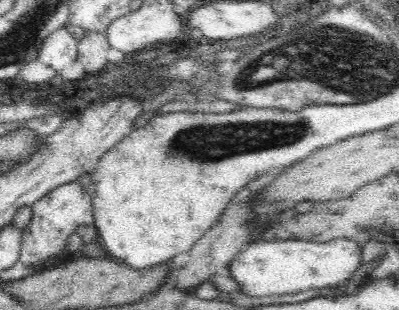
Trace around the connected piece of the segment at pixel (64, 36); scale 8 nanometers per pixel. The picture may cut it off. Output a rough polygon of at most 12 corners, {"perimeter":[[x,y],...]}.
{"perimeter":[[64,27],[46,37],[39,61],[58,73],[75,59],[78,39]]}

